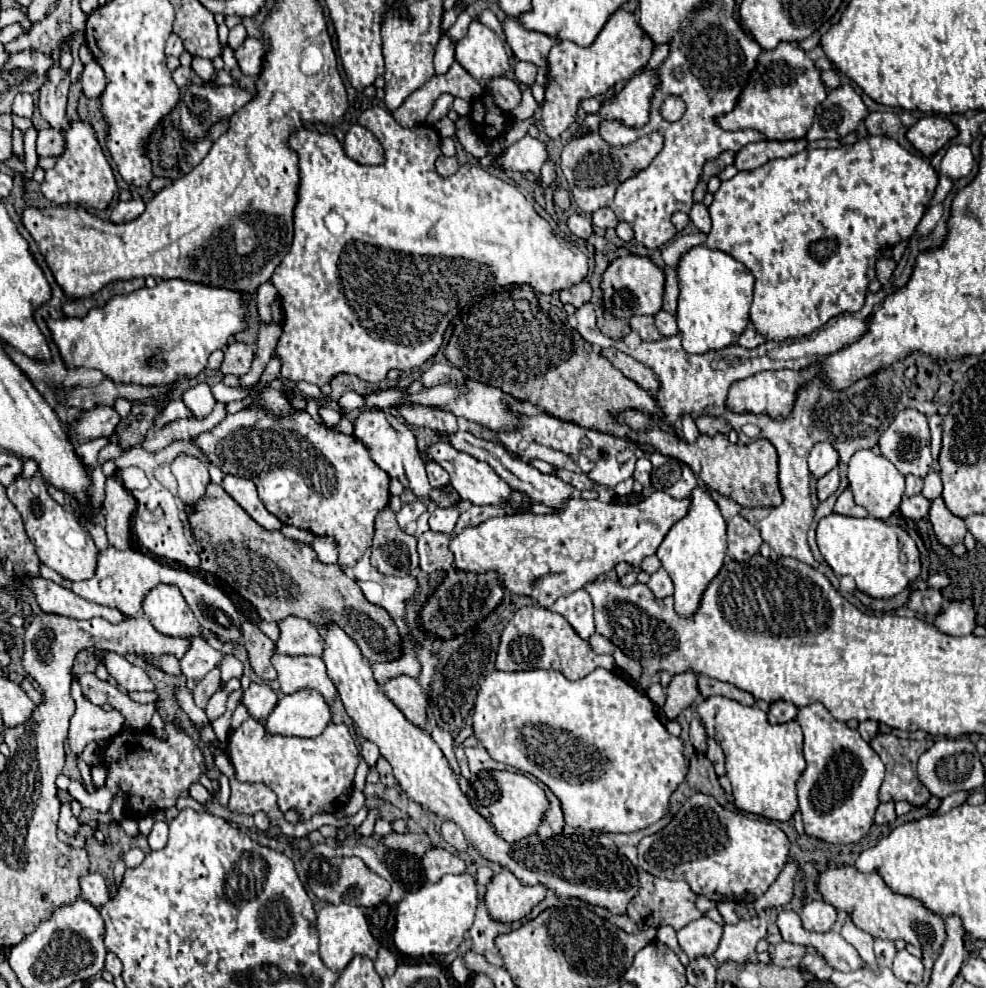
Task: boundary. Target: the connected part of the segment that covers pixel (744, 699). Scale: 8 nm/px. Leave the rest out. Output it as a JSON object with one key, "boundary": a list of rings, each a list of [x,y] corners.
{"boundary":[[[698,676],[698,688],[700,688],[700,694],[704,698],[708,696],[726,696],[730,700],[736,700],[744,706],[756,706],[756,698],[750,696],[748,692],[742,692],[740,688],[732,686],[732,684],[726,684],[726,682],[720,682],[720,680],[714,680],[714,678],[708,678],[708,676]]]}

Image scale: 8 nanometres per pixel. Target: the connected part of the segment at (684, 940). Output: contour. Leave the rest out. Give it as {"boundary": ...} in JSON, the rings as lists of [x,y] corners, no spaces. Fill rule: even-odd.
{"boundary":[[[702,916],[686,924],[682,930],[678,930],[680,950],[690,960],[700,956],[712,956],[718,948],[720,938],[722,938],[722,926],[712,922],[708,916]]]}

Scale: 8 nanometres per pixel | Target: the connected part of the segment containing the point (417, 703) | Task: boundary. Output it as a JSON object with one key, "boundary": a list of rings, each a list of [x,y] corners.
{"boundary":[[[398,676],[384,686],[384,694],[398,706],[398,710],[418,728],[426,728],[426,708],[428,698],[418,684],[418,680],[410,676]]]}

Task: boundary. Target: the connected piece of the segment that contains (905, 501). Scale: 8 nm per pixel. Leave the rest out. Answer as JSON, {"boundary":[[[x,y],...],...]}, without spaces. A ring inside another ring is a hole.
{"boundary":[[[922,494],[910,496],[910,498],[904,496],[904,498],[902,498],[902,504],[900,504],[900,508],[898,508],[900,516],[912,518],[912,520],[924,518],[924,516],[928,514],[928,510],[930,510],[930,500],[926,500]]]}

